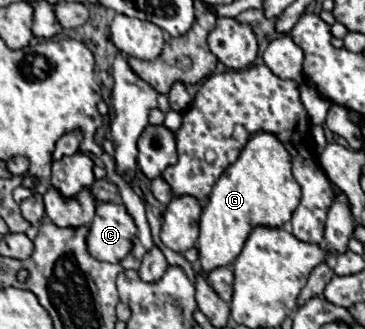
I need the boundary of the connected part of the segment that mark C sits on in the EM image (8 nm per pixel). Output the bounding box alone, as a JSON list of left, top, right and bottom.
[86,203,136,263]

